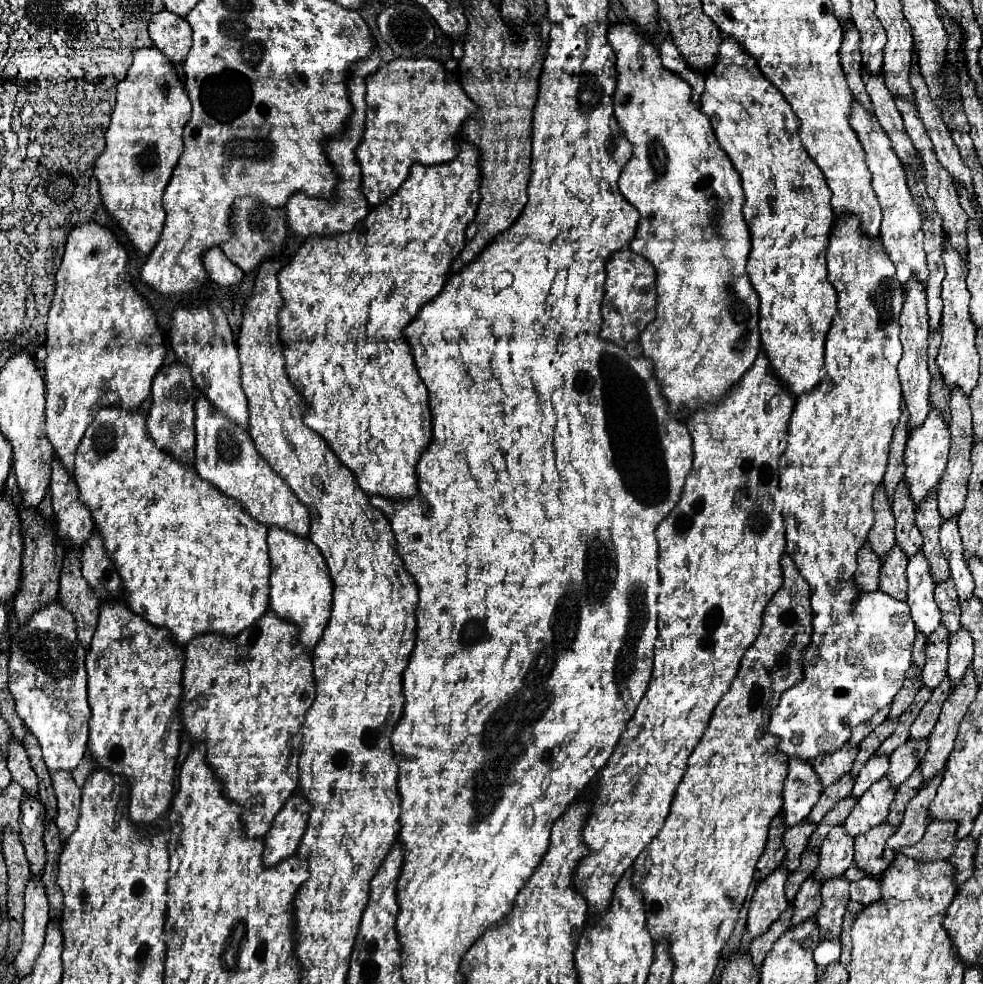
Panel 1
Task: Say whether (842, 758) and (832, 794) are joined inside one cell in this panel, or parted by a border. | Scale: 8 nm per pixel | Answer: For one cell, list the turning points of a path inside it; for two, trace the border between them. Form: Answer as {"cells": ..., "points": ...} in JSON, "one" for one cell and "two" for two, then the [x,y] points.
{"cells":"two","points":[[823,789],[826,789],[828,786],[834,784],[834,782],[837,782],[846,772],[850,771]]}

